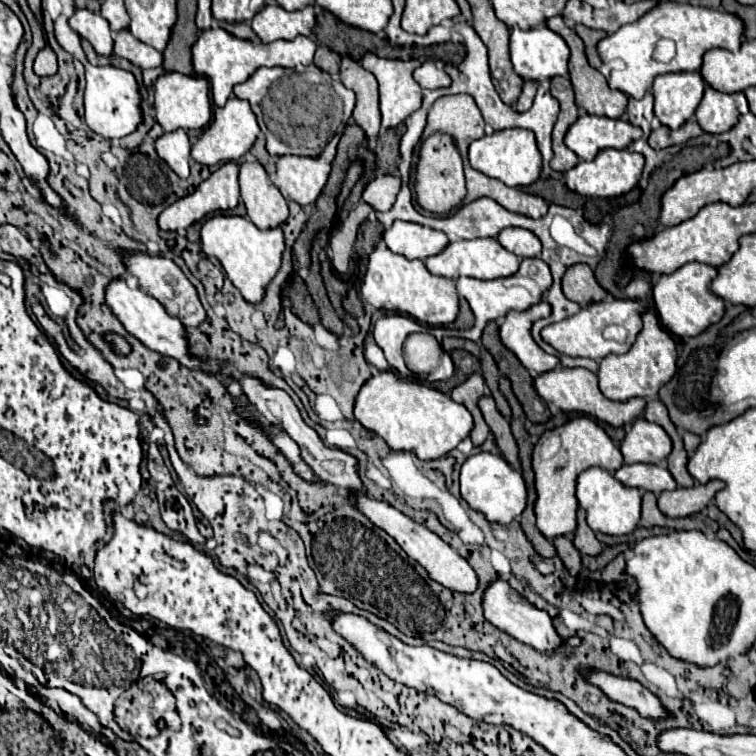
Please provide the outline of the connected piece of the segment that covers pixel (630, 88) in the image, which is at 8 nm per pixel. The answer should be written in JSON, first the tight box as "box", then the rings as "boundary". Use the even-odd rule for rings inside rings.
{"box":[598,1,744,99],"boundary":[[[660,1],[648,13],[644,13],[638,21],[628,23],[624,27],[620,27],[616,33],[600,39],[598,55],[604,63],[612,61],[612,59],[624,61],[624,69],[610,71],[608,85],[612,89],[622,91],[628,97],[642,99],[658,75],[698,71],[702,67],[702,55],[710,49],[720,47],[720,49],[728,49],[728,51],[736,53],[742,45],[742,35],[744,35],[744,23],[740,17],[736,17],[732,13],[696,7],[696,5],[688,5],[688,3]],[[662,37],[674,39],[678,45],[678,53],[672,63],[660,63],[660,61],[652,59],[652,47],[654,47],[652,43],[656,43]]]}

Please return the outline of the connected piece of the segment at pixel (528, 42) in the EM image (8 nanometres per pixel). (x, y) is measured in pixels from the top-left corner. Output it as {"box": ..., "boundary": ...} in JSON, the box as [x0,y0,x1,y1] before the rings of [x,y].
{"box":[510,27,570,83],"boundary":[[[538,27],[538,29],[530,29],[530,31],[512,29],[510,55],[512,55],[514,71],[526,81],[542,83],[542,81],[550,81],[556,75],[566,75],[568,73],[570,49],[568,49],[566,41],[562,41],[562,37],[558,37],[554,31],[550,31],[546,27]]]}

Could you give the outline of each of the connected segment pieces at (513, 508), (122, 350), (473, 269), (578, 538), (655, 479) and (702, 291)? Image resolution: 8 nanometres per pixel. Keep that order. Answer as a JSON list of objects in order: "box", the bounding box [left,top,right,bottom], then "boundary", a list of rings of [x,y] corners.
[{"box":[460,453,526,525],"boundary":[[[476,453],[468,457],[460,471],[460,495],[476,511],[480,511],[488,521],[508,525],[512,519],[520,517],[526,507],[526,485],[522,475],[512,469],[504,457],[492,453]]]},{"box":[104,333,132,357],"boundary":[[[104,333],[104,341],[108,341],[112,345],[112,351],[116,355],[120,355],[120,357],[124,357],[124,355],[128,355],[132,351],[130,343],[122,335],[118,335],[118,333]]]},{"box":[424,237,520,279],"boundary":[[[486,237],[486,239],[472,239],[472,241],[456,241],[450,243],[440,255],[428,257],[424,261],[424,265],[428,267],[430,273],[440,275],[440,277],[448,277],[448,279],[458,279],[462,275],[466,277],[476,277],[476,279],[498,279],[498,277],[510,277],[518,271],[520,259],[506,251],[496,239]]]},{"box":[572,507,602,557],"boundary":[[[582,507],[578,509],[578,529],[576,529],[572,541],[574,541],[576,549],[578,549],[580,553],[584,553],[584,555],[596,557],[596,555],[600,555],[600,551],[602,551],[600,541],[596,539],[594,531],[592,531],[592,529],[588,527],[588,523],[586,523],[586,513],[584,513]]]},{"box":[614,463,678,495],"boundary":[[[648,463],[622,465],[622,469],[618,469],[614,477],[626,487],[652,491],[654,495],[662,491],[672,491],[678,487],[668,469],[658,467],[658,465],[648,465]]]},{"box":[654,263,724,337],"boundary":[[[686,263],[674,273],[662,275],[654,285],[654,303],[660,323],[678,337],[694,337],[704,333],[710,325],[718,323],[724,315],[724,301],[714,295],[708,285],[716,277],[716,269],[704,263]]]}]

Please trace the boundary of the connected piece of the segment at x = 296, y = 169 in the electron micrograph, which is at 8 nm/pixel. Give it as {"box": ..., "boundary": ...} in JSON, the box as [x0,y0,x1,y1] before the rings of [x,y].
{"box":[274,135,341,205],"boundary":[[[335,135],[328,147],[324,149],[320,159],[310,157],[294,157],[286,155],[280,157],[276,167],[276,181],[274,185],[286,199],[296,201],[298,205],[314,205],[332,171],[332,161],[336,157],[337,145],[341,135]]]}

